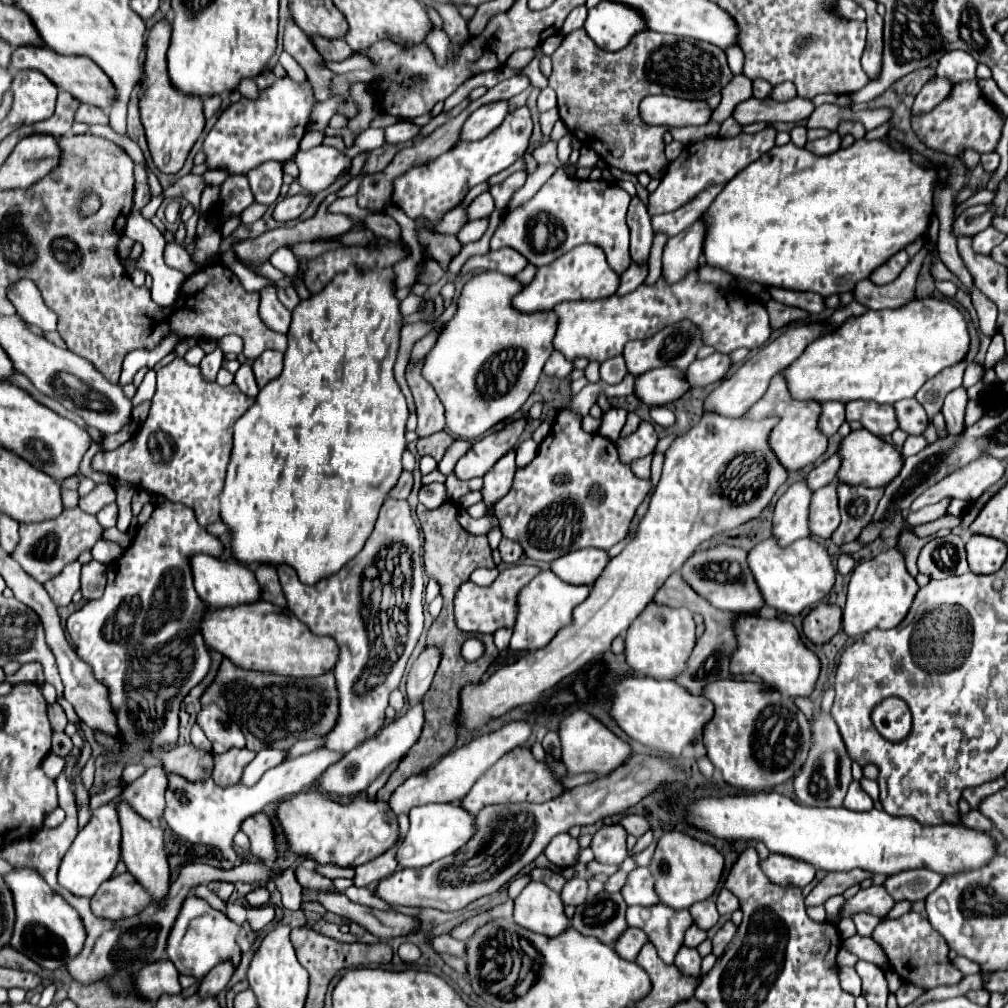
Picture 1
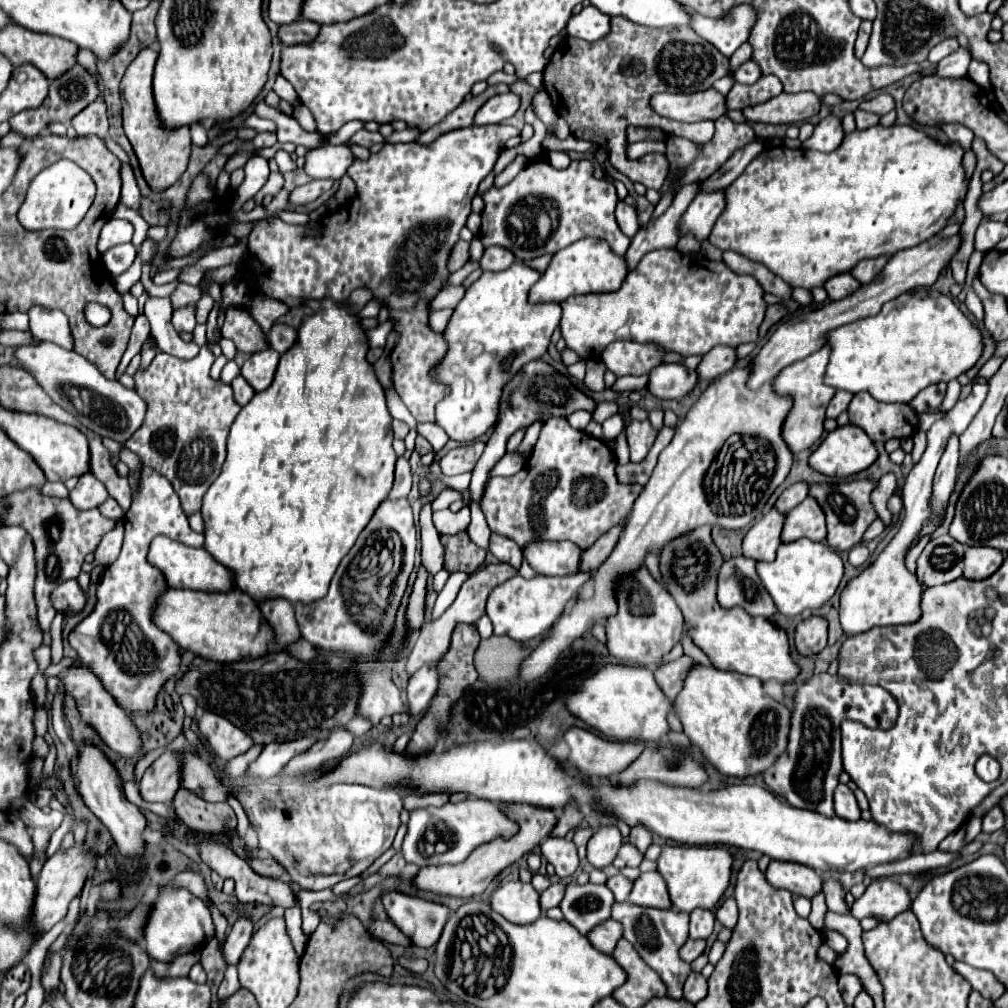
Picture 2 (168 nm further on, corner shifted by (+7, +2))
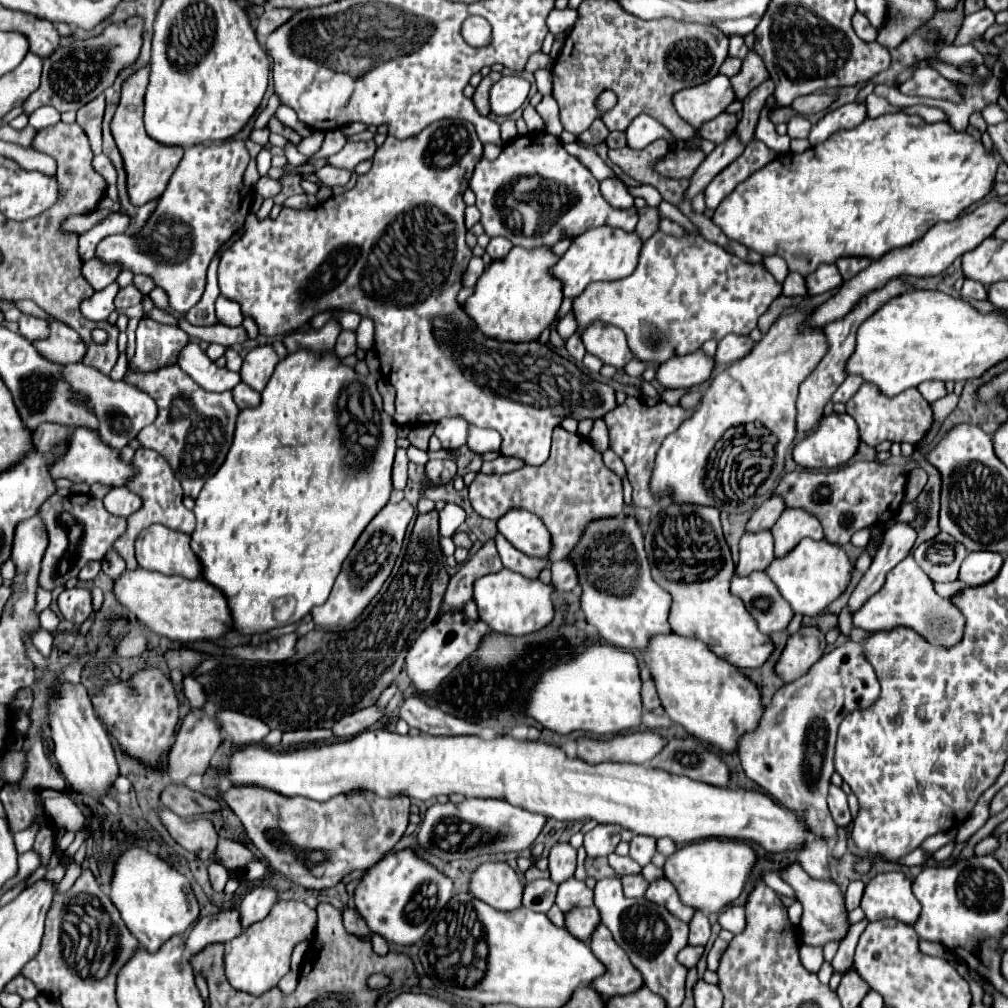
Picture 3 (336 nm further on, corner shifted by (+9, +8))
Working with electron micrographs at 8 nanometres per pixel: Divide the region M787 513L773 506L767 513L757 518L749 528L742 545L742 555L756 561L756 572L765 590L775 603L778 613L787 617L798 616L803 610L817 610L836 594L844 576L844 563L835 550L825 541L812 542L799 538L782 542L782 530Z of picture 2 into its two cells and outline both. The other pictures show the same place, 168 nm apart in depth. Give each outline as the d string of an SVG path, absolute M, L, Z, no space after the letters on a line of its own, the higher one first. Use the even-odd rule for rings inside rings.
M773 506L767 513L757 518L749 528L742 545L742 555L755 561L771 562L775 560L779 545L781 545L782 530L787 519L787 513Z
M799 538L779 545L775 560L756 561L756 572L765 590L775 603L778 613L787 617L798 616L803 610L817 610L836 594L844 576L844 563L825 541L812 542Z

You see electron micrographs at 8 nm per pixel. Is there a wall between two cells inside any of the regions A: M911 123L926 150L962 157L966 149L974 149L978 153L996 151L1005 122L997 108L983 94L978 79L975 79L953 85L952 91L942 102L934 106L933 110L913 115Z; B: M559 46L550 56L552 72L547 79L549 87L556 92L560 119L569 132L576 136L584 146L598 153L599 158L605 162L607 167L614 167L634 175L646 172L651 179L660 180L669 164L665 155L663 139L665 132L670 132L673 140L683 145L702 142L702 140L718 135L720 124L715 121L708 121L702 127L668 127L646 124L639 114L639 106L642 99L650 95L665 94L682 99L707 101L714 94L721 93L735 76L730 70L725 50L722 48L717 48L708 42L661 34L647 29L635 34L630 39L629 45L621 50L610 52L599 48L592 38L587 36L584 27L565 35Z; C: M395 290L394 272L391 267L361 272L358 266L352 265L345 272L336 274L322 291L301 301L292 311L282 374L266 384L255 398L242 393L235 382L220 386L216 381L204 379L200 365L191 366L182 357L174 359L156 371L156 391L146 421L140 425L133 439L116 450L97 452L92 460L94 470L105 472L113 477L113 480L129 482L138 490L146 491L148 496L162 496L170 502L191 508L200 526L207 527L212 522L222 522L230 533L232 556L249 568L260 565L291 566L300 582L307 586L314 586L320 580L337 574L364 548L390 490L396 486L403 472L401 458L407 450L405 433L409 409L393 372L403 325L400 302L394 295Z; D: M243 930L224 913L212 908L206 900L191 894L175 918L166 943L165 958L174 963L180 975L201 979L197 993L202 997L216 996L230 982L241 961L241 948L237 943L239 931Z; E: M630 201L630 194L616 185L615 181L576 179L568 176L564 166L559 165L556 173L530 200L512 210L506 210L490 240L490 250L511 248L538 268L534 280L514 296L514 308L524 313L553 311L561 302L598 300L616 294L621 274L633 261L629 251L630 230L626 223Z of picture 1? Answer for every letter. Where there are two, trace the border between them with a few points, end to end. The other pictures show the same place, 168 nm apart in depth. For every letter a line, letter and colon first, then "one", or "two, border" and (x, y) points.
A: one
B: one
C: two, border (255, 398), (232, 426), (232, 447), (224, 483), (218, 497), (219, 520)
D: two, border (236, 965), (231, 960), (220, 961), (201, 979)
E: two, border (538, 268), (573, 247), (589, 243), (602, 248), (608, 265), (620, 275)

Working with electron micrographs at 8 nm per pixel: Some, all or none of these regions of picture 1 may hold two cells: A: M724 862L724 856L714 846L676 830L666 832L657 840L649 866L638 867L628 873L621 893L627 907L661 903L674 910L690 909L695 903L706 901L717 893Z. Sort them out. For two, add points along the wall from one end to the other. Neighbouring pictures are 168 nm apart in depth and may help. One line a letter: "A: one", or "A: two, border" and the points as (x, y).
A: two, border (646, 867), (653, 878), (655, 892), (660, 902)

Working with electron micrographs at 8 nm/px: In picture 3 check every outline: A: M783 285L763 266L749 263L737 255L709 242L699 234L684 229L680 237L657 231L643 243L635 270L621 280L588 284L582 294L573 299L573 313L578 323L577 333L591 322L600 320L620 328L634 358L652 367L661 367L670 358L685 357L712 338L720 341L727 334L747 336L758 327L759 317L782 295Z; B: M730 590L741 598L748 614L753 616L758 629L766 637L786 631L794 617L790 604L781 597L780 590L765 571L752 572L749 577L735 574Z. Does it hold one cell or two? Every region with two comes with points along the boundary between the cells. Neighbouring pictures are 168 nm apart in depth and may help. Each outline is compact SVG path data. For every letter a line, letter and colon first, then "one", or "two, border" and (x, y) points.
A: one
B: one

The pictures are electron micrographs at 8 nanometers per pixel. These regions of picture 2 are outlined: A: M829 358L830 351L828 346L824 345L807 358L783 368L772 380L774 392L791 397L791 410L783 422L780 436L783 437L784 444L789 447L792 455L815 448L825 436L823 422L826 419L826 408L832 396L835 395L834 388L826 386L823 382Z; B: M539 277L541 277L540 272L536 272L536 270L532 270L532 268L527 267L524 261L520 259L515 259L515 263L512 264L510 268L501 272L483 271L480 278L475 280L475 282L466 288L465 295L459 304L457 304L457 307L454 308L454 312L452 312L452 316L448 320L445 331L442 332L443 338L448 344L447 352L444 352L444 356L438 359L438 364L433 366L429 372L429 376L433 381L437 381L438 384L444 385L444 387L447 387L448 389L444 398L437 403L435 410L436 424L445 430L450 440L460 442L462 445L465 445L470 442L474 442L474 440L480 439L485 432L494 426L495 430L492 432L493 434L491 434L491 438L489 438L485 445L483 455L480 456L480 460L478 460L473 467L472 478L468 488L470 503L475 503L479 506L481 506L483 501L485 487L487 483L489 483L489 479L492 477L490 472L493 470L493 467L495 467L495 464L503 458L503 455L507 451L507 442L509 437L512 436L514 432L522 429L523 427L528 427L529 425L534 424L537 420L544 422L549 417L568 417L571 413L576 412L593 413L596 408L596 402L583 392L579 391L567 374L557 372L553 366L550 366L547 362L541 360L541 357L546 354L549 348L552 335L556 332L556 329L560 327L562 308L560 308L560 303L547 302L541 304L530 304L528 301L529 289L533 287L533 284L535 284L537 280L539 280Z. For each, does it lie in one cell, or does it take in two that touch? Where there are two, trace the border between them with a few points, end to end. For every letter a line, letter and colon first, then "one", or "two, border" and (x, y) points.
A: one
B: two, border (540, 359), (531, 361), (505, 387), (494, 427)

